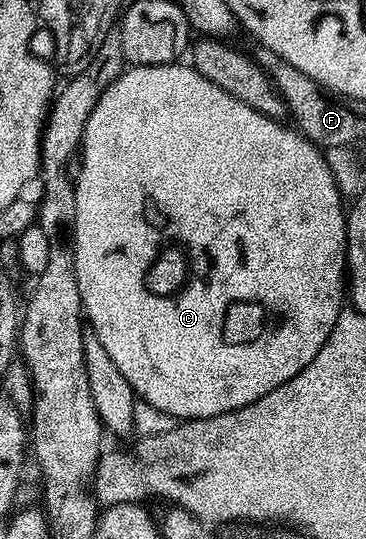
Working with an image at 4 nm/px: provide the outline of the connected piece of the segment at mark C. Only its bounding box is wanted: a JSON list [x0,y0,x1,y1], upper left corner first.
[73,64,346,420]

